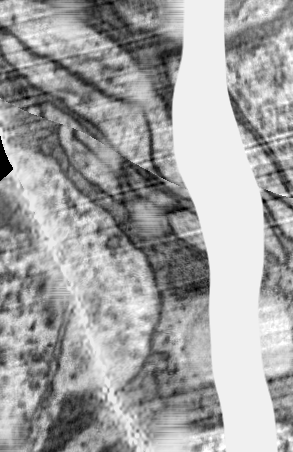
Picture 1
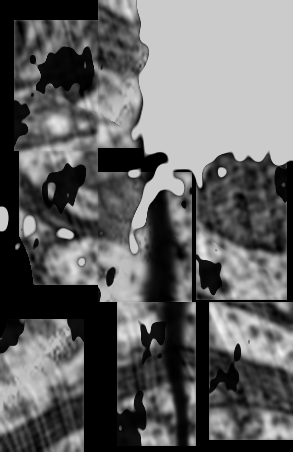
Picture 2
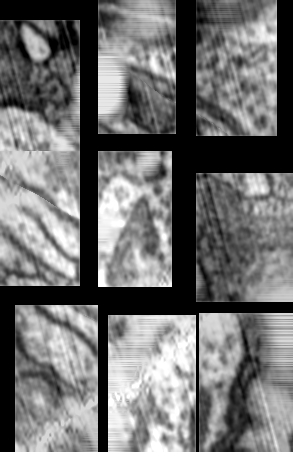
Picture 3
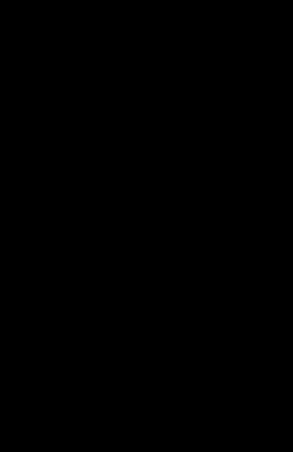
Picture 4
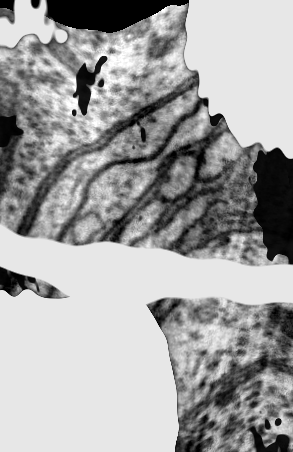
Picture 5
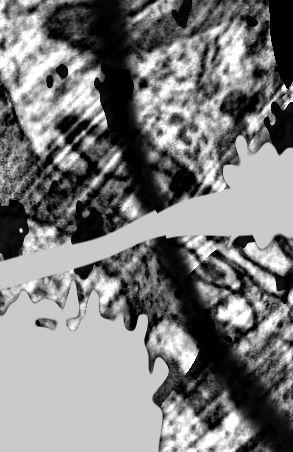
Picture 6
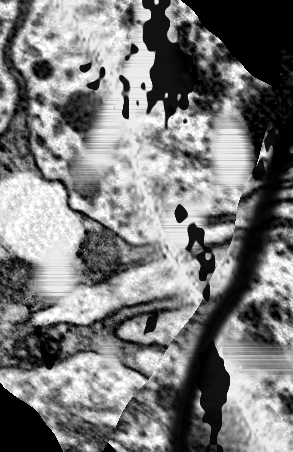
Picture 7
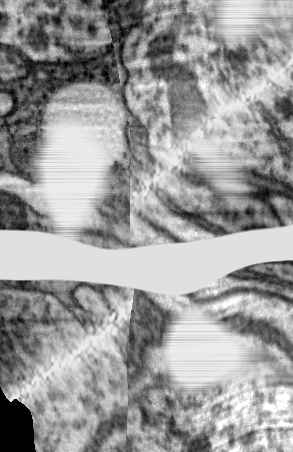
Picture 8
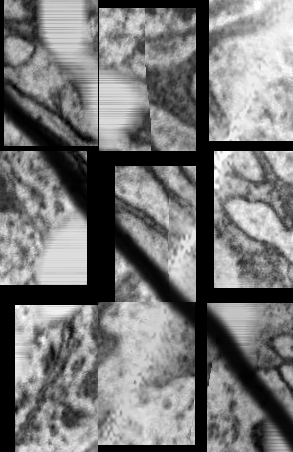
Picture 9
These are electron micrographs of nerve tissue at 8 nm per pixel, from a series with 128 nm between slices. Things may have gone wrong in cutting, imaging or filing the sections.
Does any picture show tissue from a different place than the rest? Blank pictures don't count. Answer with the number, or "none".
2

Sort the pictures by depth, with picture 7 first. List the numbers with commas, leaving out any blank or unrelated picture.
7, 8, 9, 1, 5, 3, 6

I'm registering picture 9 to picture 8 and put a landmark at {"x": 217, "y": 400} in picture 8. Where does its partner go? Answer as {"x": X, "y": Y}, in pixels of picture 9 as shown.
{"x": 129, "y": 65}

